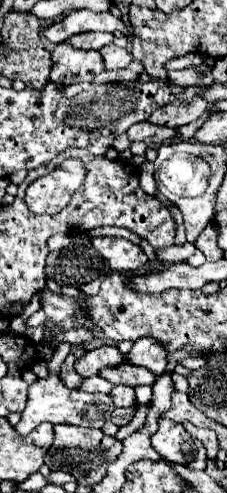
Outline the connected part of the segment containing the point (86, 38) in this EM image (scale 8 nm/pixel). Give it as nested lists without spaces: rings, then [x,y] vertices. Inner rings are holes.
[[[84,33],[84,35],[74,35],[72,39],[68,39],[68,43],[72,47],[80,47],[80,49],[102,49],[104,45],[112,43],[114,35],[112,33]]]

